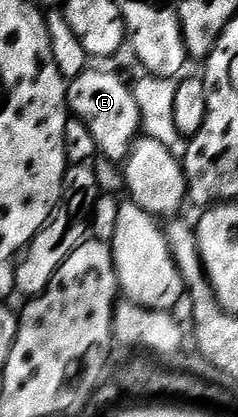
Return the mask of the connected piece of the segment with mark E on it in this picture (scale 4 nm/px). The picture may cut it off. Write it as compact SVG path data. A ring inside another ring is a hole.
M81 72L67 84L69 111L82 120L95 138L98 153L109 160L124 162L133 143L142 131L139 105L133 97L133 88L109 72Z

